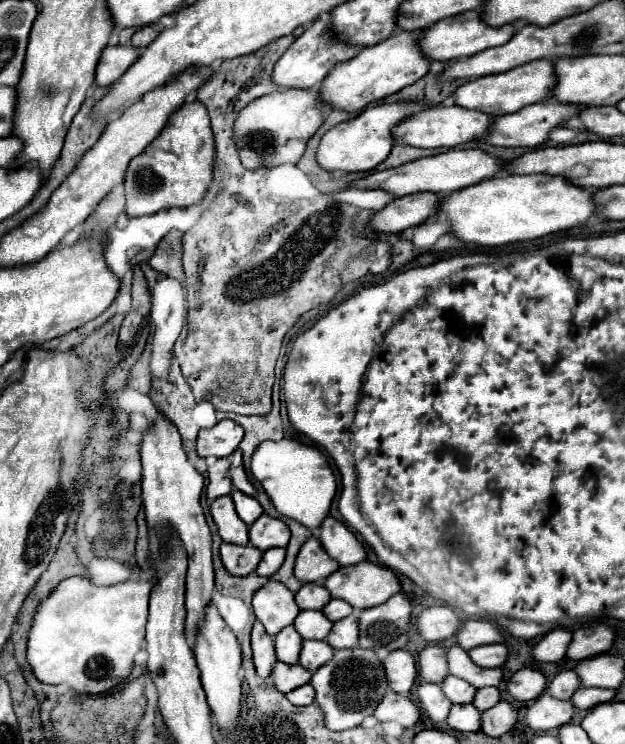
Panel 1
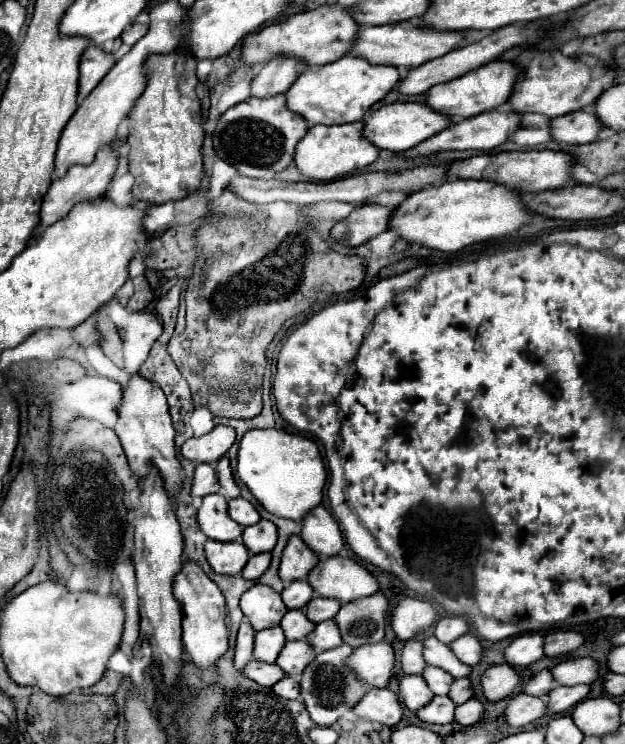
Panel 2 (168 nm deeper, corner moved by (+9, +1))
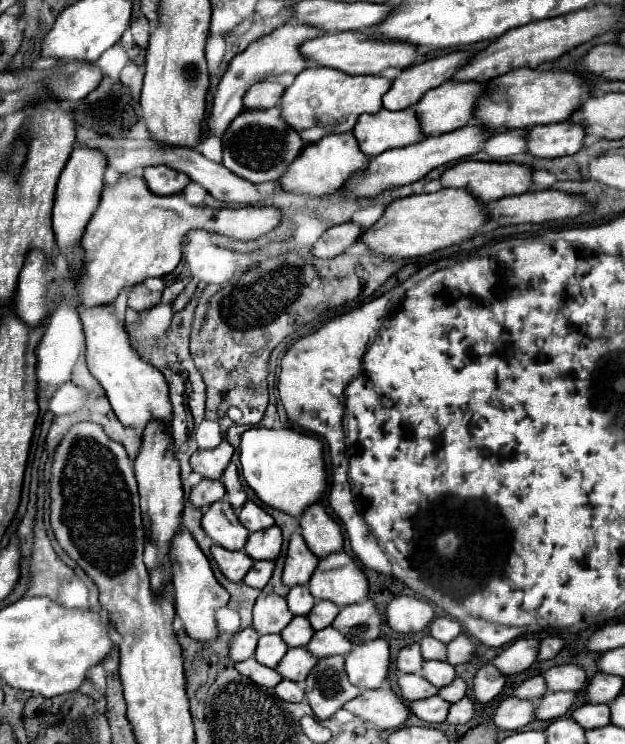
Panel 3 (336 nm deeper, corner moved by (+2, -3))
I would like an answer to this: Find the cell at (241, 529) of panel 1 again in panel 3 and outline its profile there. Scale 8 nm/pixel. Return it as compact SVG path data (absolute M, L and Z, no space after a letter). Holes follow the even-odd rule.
M226 500L210 504L208 512L202 516L204 532L214 540L214 544L226 550L242 550L248 540L248 530L240 524L232 506Z

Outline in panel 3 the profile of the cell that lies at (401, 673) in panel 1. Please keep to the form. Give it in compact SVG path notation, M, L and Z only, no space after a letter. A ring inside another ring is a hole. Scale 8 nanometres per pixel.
M386 640L360 644L346 656L346 674L356 688L382 688L390 668L390 646Z

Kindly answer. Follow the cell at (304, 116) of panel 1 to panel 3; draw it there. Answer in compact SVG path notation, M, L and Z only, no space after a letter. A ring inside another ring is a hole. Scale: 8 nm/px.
M280 106L240 112L226 128L222 144L224 144L222 164L230 168L230 172L234 172L236 176L242 176L254 184L280 180L288 170L288 166L294 162L294 158L306 146L300 134L294 128L286 126L286 122L282 120Z

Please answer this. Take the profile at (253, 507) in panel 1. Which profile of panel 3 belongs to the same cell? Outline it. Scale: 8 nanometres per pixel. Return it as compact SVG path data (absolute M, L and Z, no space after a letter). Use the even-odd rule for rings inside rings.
M248 500L248 502L242 506L238 518L240 518L240 522L242 522L250 532L258 532L258 530L270 528L270 526L274 524L274 518L272 518L268 512L264 512L258 504L254 504L252 500Z

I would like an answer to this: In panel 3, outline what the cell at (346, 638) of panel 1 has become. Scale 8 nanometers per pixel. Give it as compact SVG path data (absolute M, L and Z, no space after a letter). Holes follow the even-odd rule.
M324 628L314 632L308 650L316 656L316 658L326 658L332 654L346 654L350 652L350 642L346 640L346 636L342 636L342 632L338 632L336 628Z

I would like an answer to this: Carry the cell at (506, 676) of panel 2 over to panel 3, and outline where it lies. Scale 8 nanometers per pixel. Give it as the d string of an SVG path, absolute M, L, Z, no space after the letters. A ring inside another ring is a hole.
M486 664L474 678L474 696L478 702L492 702L504 690L504 686L504 674L494 664Z

